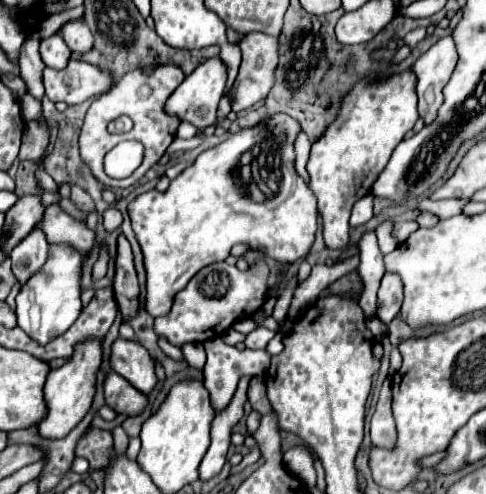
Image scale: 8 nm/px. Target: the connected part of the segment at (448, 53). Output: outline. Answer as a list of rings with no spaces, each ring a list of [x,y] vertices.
[[[445,36],[411,66],[411,70],[417,74],[417,96],[419,96],[417,108],[425,124],[435,120],[437,108],[443,104],[441,90],[449,82],[457,62],[459,54],[455,50],[455,42],[451,36]]]

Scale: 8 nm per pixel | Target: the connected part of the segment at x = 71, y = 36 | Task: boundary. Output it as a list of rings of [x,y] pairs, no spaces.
[[[69,22],[69,24],[65,24],[63,30],[61,30],[61,36],[63,36],[65,44],[69,46],[69,50],[75,52],[75,54],[85,54],[93,46],[91,30],[87,30],[85,22]]]

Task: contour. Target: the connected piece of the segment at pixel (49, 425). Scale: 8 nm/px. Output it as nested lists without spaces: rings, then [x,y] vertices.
[[[87,338],[87,342],[79,342],[75,346],[75,354],[59,368],[51,370],[45,382],[45,402],[47,402],[47,418],[39,424],[39,434],[47,440],[57,440],[67,436],[89,412],[97,386],[97,372],[103,360],[103,338]]]

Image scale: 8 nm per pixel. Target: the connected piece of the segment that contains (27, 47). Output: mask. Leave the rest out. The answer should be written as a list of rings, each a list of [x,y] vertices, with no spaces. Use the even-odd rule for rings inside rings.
[[[27,38],[25,44],[21,46],[21,56],[19,56],[19,68],[21,68],[21,78],[27,84],[27,92],[43,100],[45,90],[43,90],[43,70],[45,64],[39,54],[39,42],[35,38]]]

